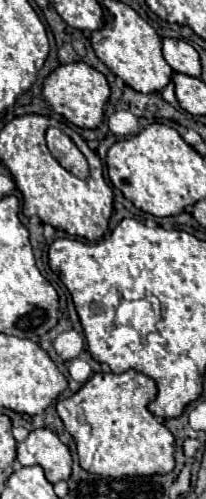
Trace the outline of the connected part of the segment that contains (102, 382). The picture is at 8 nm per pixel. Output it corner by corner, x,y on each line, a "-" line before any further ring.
131,369
119,375
95,373
75,395
57,403
57,413
77,443
77,455
85,471
103,477
129,477
165,475
173,469
175,439
147,409
155,395
155,381

